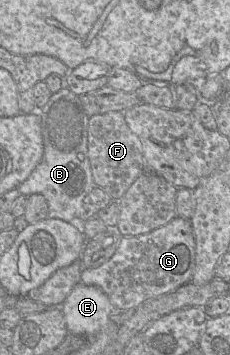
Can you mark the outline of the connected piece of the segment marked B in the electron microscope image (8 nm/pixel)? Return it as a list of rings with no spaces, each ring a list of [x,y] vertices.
[[[68,88],[52,94],[47,104],[37,109],[41,117],[44,154],[41,162],[30,176],[19,185],[21,195],[42,194],[45,196],[49,211],[48,218],[77,222],[77,211],[84,198],[94,189],[90,162],[88,160],[88,122],[79,96]]]

